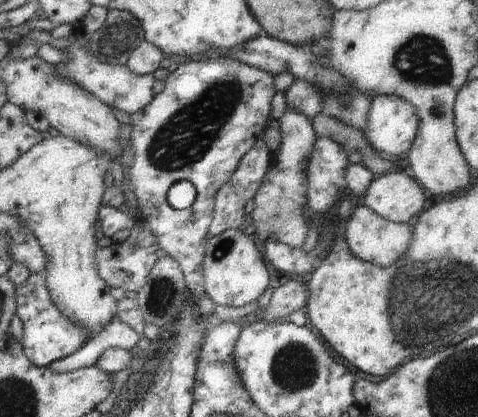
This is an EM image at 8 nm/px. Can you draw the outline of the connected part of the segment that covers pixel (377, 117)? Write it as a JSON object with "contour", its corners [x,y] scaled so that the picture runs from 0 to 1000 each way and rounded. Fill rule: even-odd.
{"contour":[[[826,225],[782,233],[766,321],[782,355],[814,374],[847,369],[877,307],[879,283],[851,240]]]}

